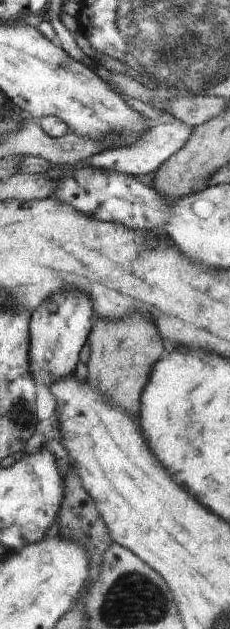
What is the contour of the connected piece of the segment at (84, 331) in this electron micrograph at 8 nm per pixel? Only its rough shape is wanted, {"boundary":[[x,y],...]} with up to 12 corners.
{"boundary":[[81,290],[51,296],[30,316],[33,382],[75,373],[93,304]]}

